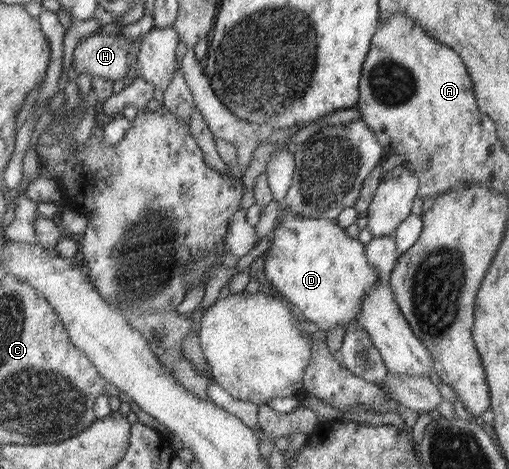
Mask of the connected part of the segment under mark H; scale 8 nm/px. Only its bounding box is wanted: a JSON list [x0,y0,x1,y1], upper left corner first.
[73,34,138,82]

